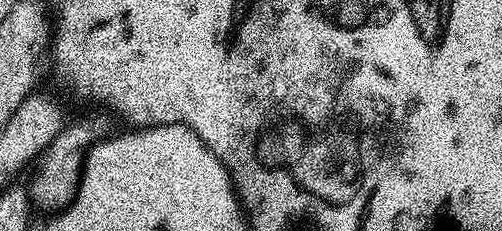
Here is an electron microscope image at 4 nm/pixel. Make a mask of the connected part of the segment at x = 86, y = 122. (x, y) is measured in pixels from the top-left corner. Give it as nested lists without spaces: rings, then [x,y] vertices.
[[[95,110],[78,119],[71,121],[63,127],[61,133],[57,134],[52,144],[48,146],[45,153],[40,156],[37,170],[32,182],[28,184],[29,194],[33,203],[38,203],[50,210],[65,209],[74,201],[78,193],[79,184],[82,181],[82,170],[85,166],[85,157],[97,141],[105,141],[112,133],[113,117],[102,110]]]

